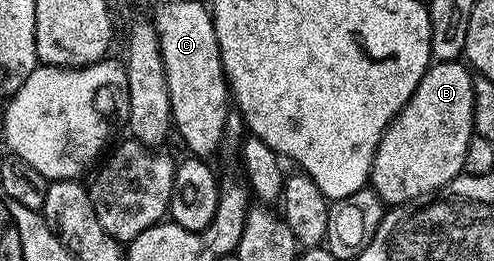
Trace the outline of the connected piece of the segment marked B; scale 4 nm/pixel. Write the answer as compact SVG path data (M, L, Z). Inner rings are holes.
M465 61L434 62L424 72L416 92L404 104L401 114L397 114L393 122L384 132L380 144L376 148L376 156L372 160L369 185L386 204L410 204L413 198L437 195L453 178L463 173L465 152L474 133L472 118L472 84L475 75Z

